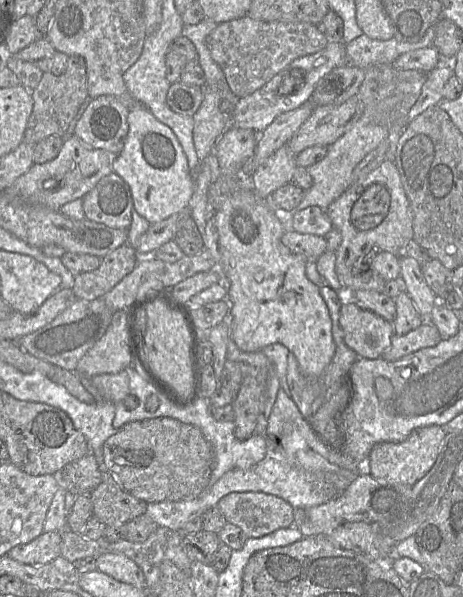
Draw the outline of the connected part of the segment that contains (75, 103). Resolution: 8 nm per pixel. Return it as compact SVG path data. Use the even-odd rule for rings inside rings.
M79 55L68 57L67 68L62 75L43 72L38 85L31 91L33 108L24 132L23 142L36 145L50 135L66 137L70 122L88 96L86 62Z

